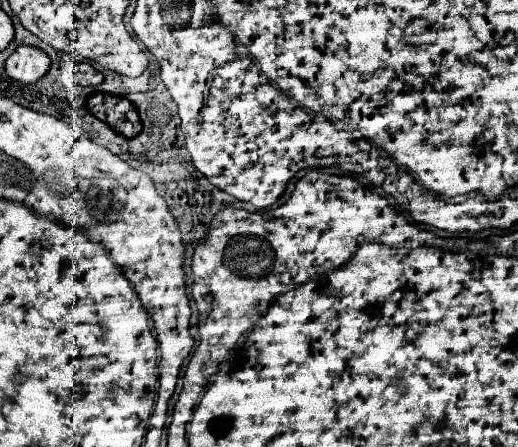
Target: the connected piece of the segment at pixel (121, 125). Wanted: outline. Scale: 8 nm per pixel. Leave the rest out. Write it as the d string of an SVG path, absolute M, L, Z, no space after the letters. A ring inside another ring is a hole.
M94 93L86 101L86 109L124 137L134 137L142 131L142 123L134 105L120 95Z

